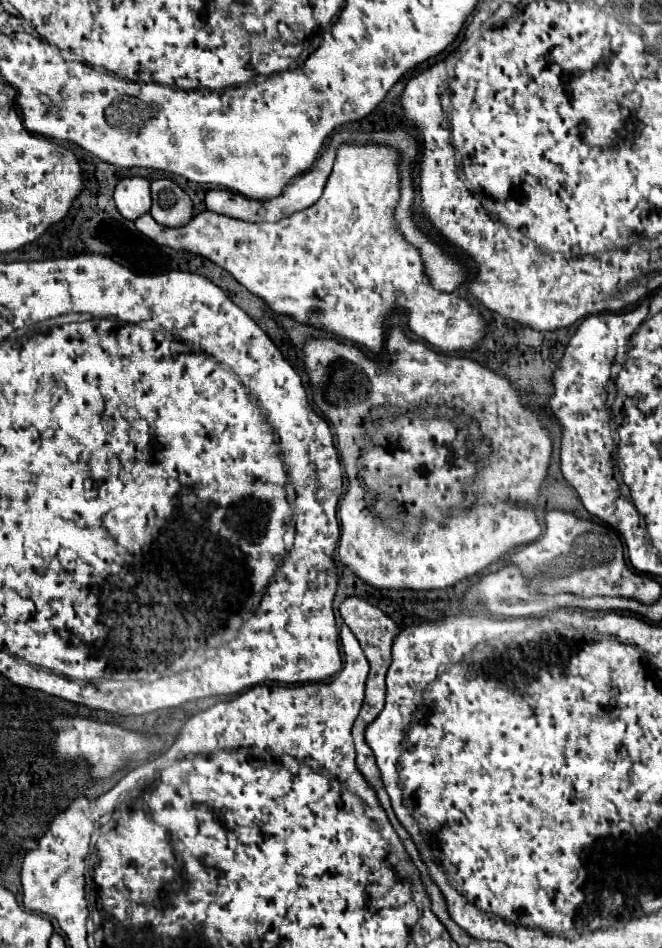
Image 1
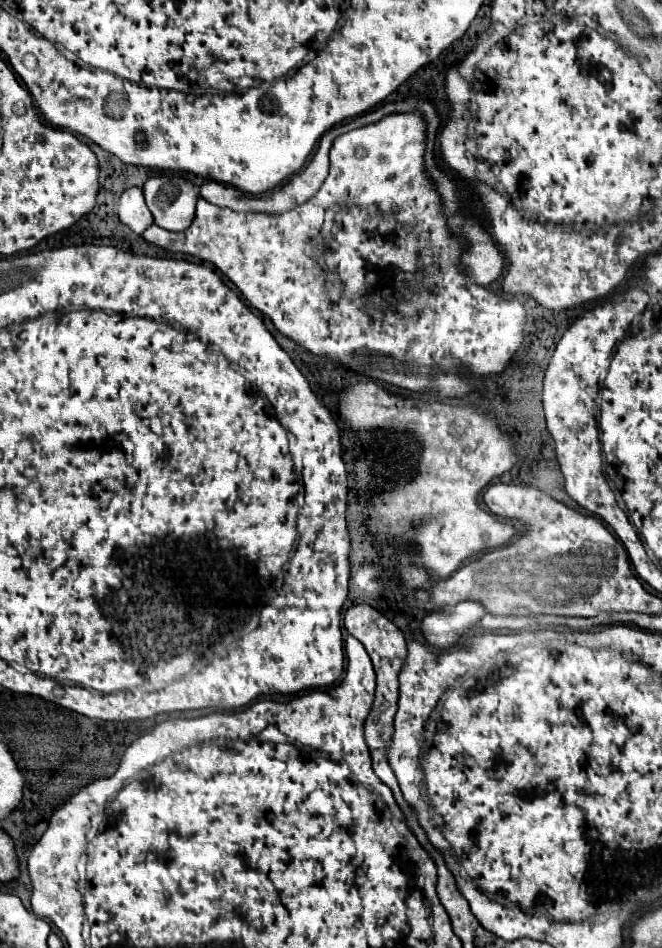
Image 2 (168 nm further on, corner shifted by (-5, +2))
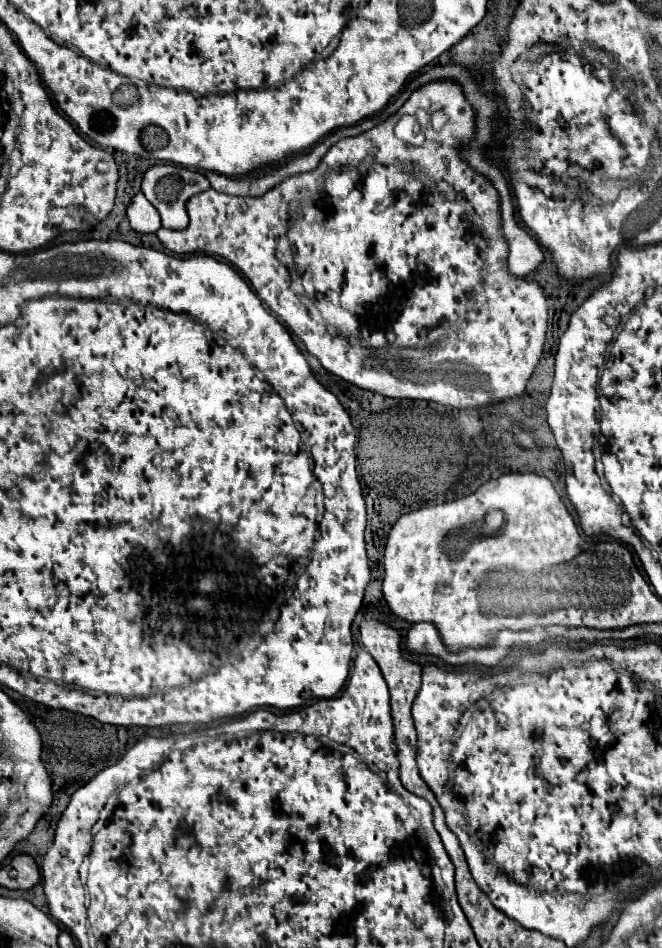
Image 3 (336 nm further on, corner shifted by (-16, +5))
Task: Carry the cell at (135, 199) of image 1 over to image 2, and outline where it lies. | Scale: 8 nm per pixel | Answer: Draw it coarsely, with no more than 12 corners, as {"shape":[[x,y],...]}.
{"shape":[[143,191],[121,195],[117,215],[137,235],[153,225]]}

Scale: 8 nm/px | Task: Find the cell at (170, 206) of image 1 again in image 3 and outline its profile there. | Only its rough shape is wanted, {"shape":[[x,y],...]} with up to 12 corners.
{"shape":[[152,166],[142,192],[162,226],[188,228],[186,202],[208,190],[204,174]]}

